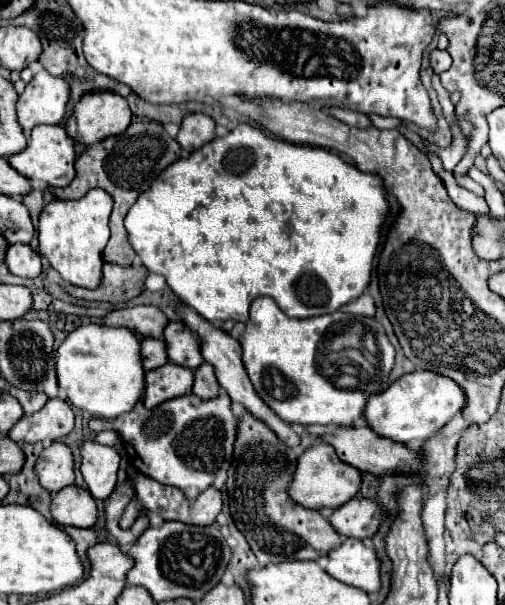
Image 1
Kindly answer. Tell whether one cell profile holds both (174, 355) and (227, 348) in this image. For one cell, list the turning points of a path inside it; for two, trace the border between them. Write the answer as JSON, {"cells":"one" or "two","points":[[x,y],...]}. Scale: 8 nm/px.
{"cells":"two","points":[[182,321],[198,333],[202,341],[201,351],[205,361]]}

